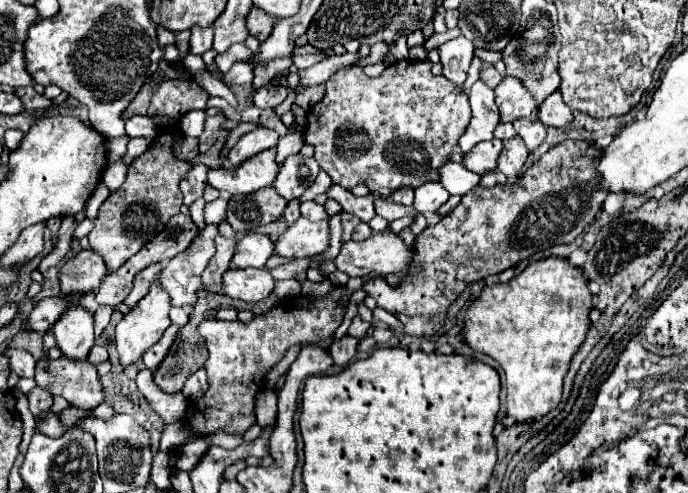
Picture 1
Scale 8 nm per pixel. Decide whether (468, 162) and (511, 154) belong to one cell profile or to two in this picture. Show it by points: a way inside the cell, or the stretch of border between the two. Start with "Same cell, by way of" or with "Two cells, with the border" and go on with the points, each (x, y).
Two cells, with the border (497, 168), (497, 162), (500, 158), (501, 150), (503, 149), (503, 142)

